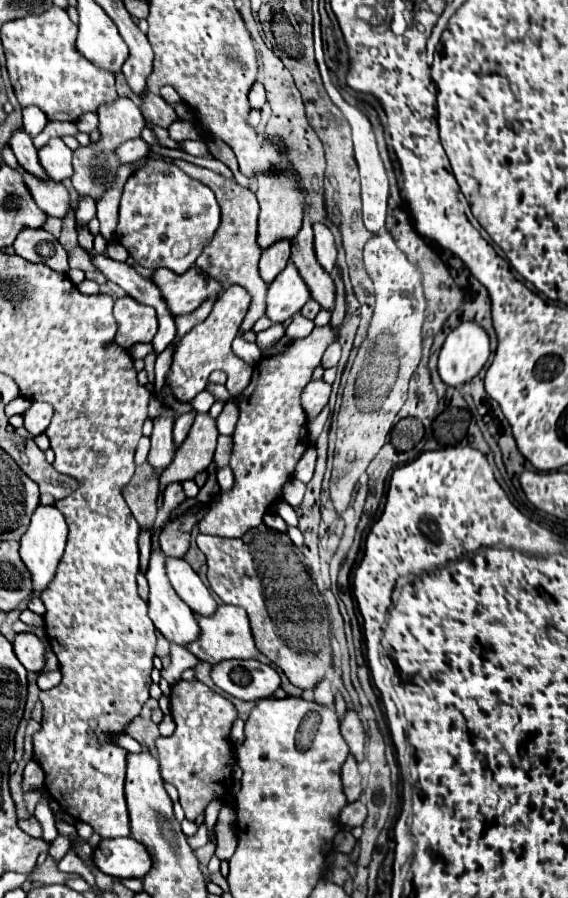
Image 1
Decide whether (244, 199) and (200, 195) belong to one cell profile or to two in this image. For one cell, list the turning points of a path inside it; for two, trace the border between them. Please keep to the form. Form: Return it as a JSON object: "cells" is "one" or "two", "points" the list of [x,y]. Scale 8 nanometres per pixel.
{"cells":"two","points":[[174,166],[180,167],[182,172],[202,182],[202,184],[205,184],[214,192],[217,203],[221,208],[221,222],[214,236]]}

